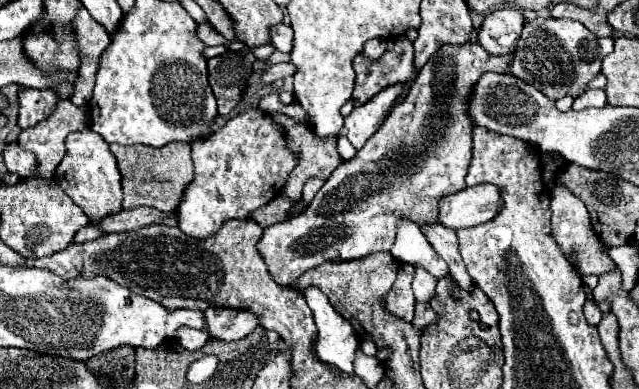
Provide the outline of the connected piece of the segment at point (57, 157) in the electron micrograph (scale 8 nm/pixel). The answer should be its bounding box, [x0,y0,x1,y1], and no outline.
[19,99,89,177]

